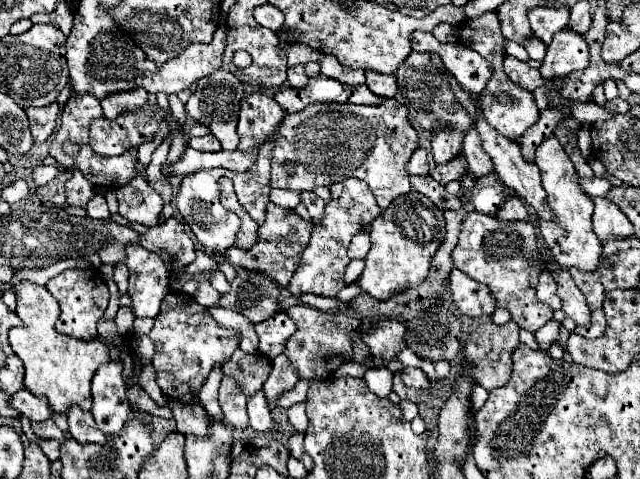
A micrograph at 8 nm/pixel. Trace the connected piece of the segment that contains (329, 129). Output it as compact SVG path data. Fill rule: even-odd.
M382 99L380 105L308 105L306 109L286 115L280 123L276 147L272 155L272 173L270 185L278 189L294 189L294 191L312 191L316 185L332 185L332 181L344 179L362 179L370 185L378 205L386 209L394 197L410 191L410 179L407 166L412 153L418 149L418 133L408 121L408 111L404 105L398 105L396 99ZM284 161L296 163L296 173L288 175L284 171Z

